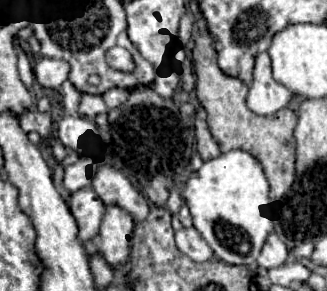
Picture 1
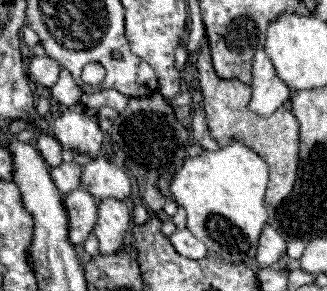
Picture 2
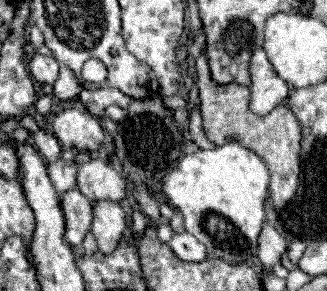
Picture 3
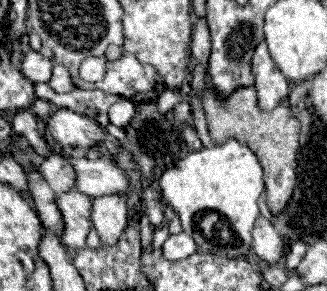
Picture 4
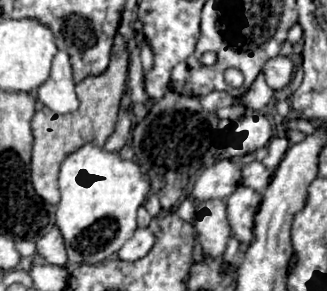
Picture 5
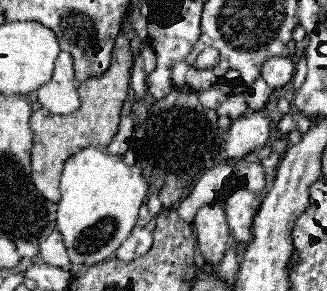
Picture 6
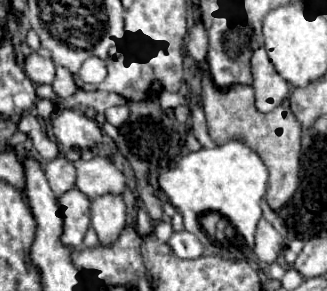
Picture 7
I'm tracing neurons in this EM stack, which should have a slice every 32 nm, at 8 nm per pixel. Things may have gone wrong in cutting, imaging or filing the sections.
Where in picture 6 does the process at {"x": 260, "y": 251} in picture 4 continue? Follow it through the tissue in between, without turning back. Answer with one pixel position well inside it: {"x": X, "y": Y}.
{"x": 52, "y": 249}

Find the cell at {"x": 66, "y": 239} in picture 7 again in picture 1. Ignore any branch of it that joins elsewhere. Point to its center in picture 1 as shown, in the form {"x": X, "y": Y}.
{"x": 87, "y": 208}

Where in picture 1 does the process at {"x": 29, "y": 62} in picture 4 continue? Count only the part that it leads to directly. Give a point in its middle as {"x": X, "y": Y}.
{"x": 51, "y": 73}

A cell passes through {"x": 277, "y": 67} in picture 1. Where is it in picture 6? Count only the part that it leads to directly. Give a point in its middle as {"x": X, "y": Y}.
{"x": 20, "y": 54}

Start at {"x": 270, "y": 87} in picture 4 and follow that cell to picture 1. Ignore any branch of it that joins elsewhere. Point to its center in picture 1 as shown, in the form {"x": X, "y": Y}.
{"x": 267, "y": 96}

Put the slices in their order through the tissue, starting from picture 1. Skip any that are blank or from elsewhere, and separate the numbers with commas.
1, 6, 5, 2, 3, 7, 4

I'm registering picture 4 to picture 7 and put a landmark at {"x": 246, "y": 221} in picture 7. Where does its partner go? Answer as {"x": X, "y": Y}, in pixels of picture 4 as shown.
{"x": 244, "y": 221}

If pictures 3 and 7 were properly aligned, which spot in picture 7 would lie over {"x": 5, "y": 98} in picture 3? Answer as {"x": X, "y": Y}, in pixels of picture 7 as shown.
{"x": 5, "y": 100}

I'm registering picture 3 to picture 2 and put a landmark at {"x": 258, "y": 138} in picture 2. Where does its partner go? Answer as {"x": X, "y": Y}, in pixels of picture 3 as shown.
{"x": 257, "y": 139}

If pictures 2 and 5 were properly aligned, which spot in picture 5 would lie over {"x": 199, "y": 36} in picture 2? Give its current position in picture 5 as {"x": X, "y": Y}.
{"x": 124, "y": 35}

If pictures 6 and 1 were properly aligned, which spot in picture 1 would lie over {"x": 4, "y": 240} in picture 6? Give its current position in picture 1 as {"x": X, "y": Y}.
{"x": 322, "y": 240}

